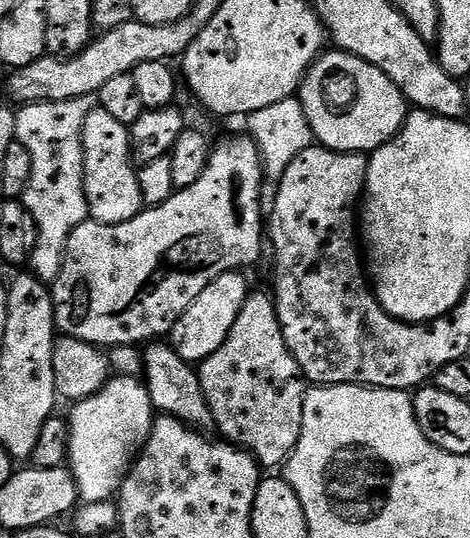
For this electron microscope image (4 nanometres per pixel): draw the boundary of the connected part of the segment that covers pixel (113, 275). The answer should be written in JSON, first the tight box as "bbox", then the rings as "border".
{"bbox":[50,136,265,347],"border":[[[242,136],[227,137],[219,146],[216,144],[212,148],[205,171],[201,171],[201,179],[197,179],[197,183],[193,183],[193,187],[185,187],[176,191],[165,203],[144,208],[142,213],[125,223],[102,225],[88,219],[81,223],[81,227],[77,227],[73,231],[73,235],[69,235],[67,246],[63,252],[63,266],[57,279],[50,286],[53,307],[55,308],[55,328],[62,336],[83,340],[85,343],[98,347],[110,347],[112,345],[139,347],[144,343],[166,338],[177,323],[177,319],[181,319],[181,315],[185,315],[185,311],[189,311],[189,303],[193,303],[193,299],[197,299],[197,295],[201,295],[201,291],[205,291],[205,287],[209,287],[209,283],[213,283],[213,279],[226,273],[246,270],[246,265],[253,264],[262,255],[263,245],[265,249],[265,205],[262,205],[259,200],[263,197],[265,174],[263,163],[259,159],[259,149],[255,142],[251,140],[250,136]]]}

